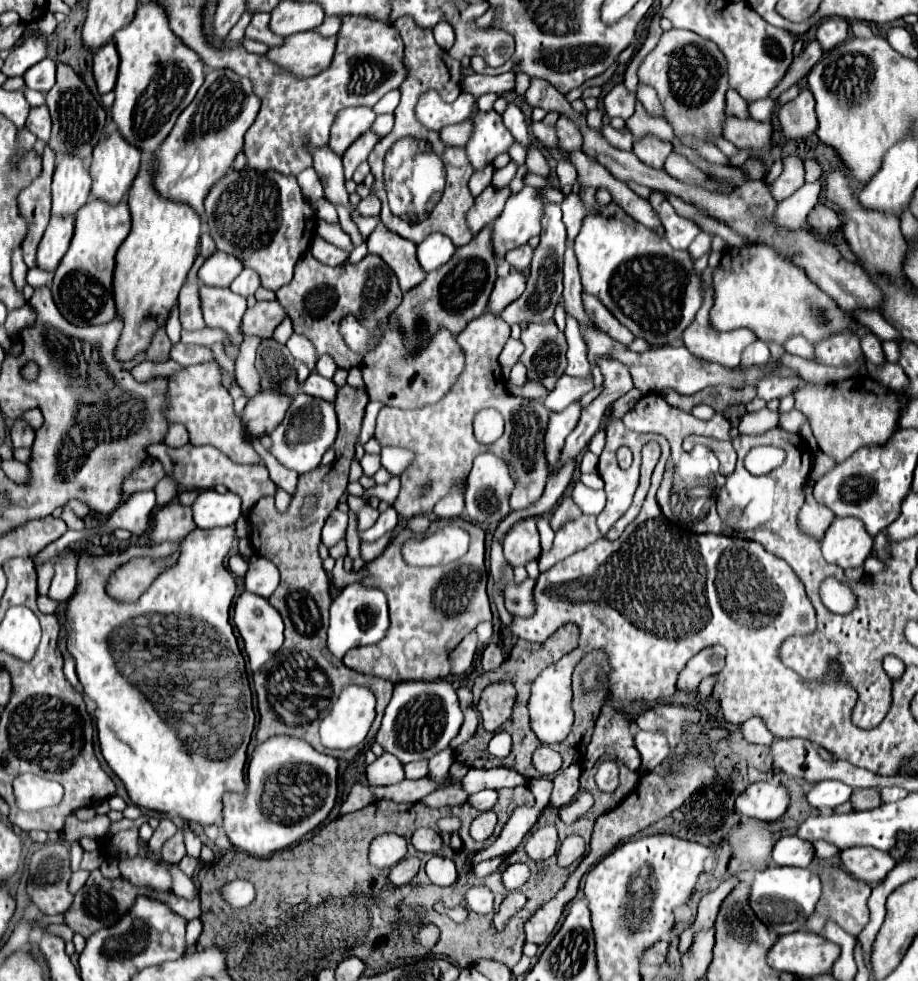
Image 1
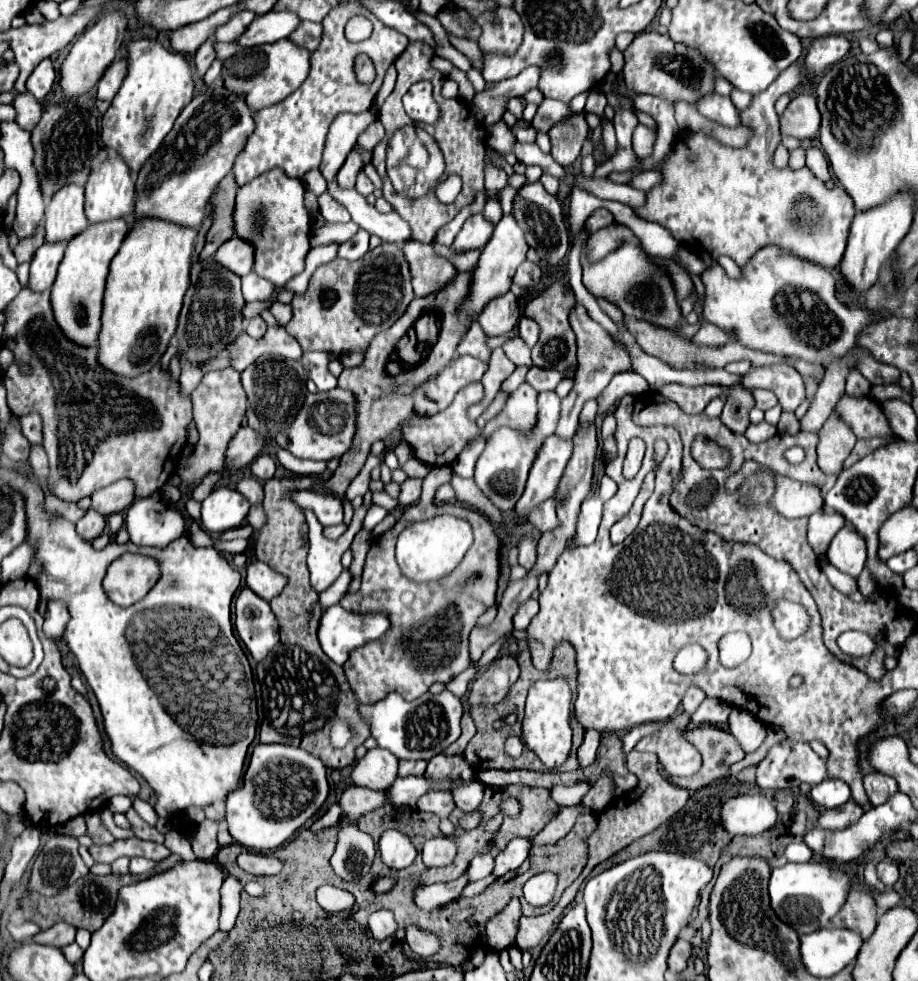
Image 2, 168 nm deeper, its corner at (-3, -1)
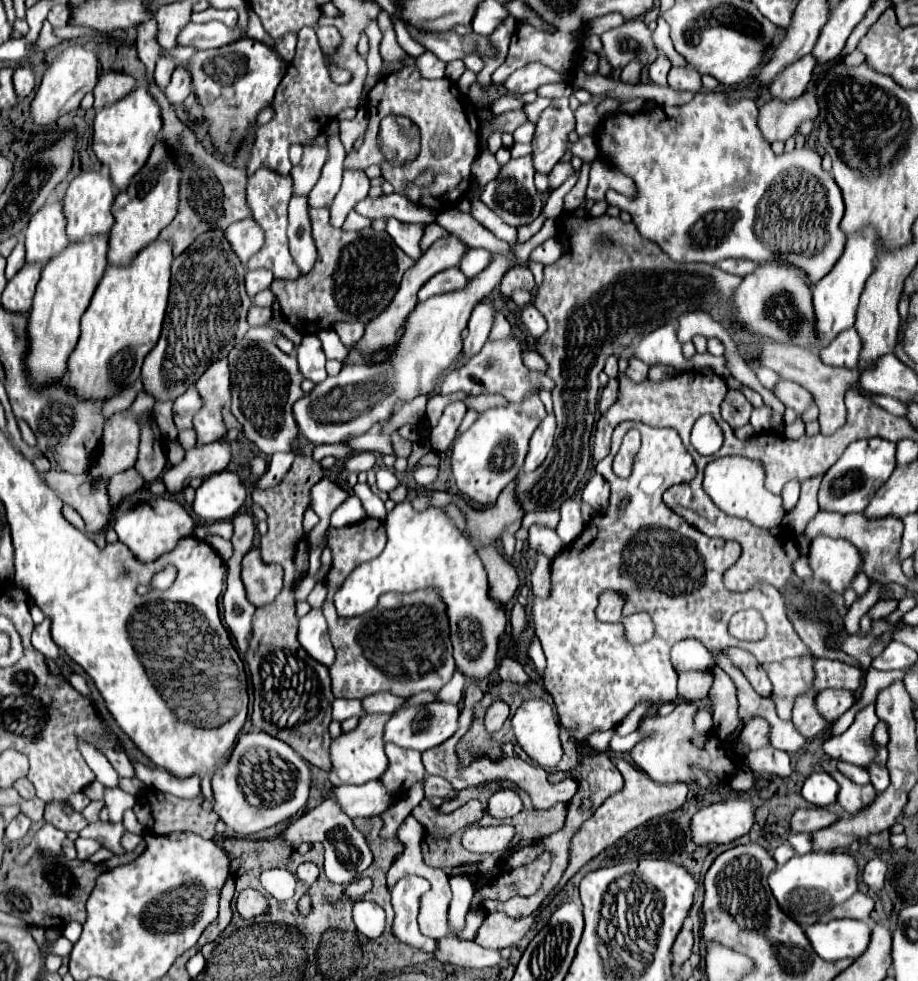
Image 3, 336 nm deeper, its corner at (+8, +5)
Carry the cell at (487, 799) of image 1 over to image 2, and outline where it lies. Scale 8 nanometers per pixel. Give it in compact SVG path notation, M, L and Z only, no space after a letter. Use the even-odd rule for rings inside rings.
M474 781L468 787L460 787L460 791L452 793L456 807L460 807L464 813L472 813L480 807L480 801L484 799L484 785L480 781Z

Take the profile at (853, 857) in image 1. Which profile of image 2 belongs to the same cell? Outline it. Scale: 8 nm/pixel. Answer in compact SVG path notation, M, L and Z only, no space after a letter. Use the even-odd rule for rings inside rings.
M880 861L880 863L876 863L876 875L884 885L890 887L898 879L898 867L894 863L890 863L890 861Z

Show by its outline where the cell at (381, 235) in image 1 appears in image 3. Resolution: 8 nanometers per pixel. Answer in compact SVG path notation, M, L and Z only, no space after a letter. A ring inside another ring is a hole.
M459 267L441 271L437 275L433 275L421 289L419 289L419 301L425 301L433 295L441 295L441 293L449 293L449 291L457 291L463 289L467 285L467 277L461 273Z

